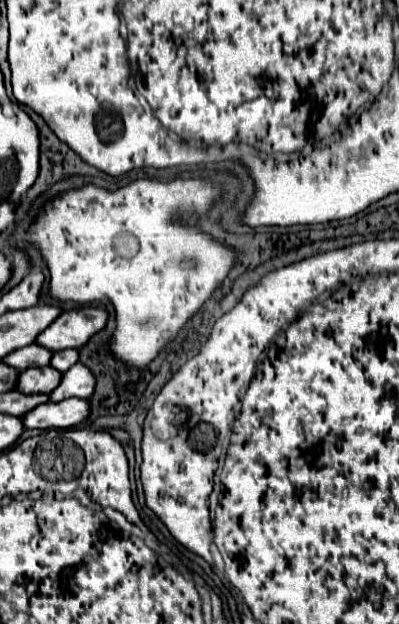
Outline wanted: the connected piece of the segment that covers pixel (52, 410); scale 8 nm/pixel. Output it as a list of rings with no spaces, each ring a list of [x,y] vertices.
[[[69,398],[61,402],[45,402],[41,406],[35,406],[29,410],[29,414],[23,414],[23,426],[25,428],[71,428],[79,422],[83,422],[89,416],[89,402],[81,398]]]

